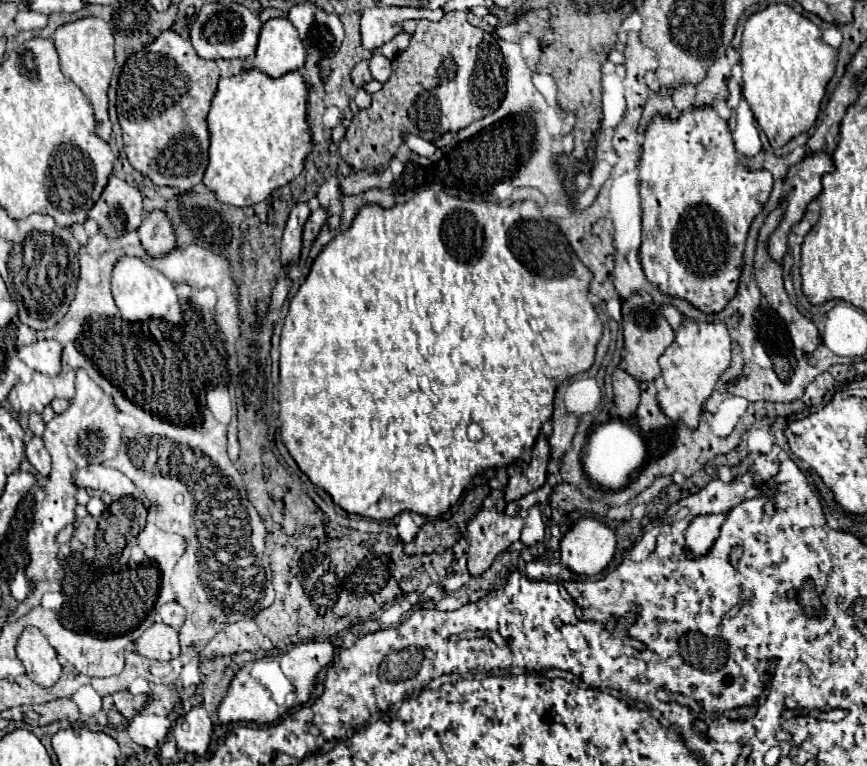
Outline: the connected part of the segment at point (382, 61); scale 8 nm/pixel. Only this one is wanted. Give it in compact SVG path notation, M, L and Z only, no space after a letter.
M374 54L370 58L370 72L372 72L372 78L378 80L378 82L386 82L390 78L390 60L382 54Z

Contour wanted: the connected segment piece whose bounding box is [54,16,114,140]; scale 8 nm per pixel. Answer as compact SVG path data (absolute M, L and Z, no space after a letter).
M88 16L80 18L68 24L62 24L56 28L54 34L54 44L60 54L60 66L64 76L68 76L74 84L78 84L84 94L90 98L94 112L96 112L96 134L102 140L110 140L112 126L108 120L108 86L110 86L110 76L114 68L114 28L106 24L106 20L98 16Z

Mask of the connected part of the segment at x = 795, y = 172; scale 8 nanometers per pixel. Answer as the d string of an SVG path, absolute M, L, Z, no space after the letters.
M812 154L800 160L798 164L790 166L788 176L786 176L788 208L784 212L780 228L770 236L770 244L768 244L770 256L774 260L782 260L782 256L786 254L786 238L792 226L800 222L808 202L818 198L822 190L822 176L832 170L834 170L832 160L826 154Z

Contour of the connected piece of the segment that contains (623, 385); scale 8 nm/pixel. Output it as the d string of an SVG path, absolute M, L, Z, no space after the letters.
M616 368L612 372L612 388L614 388L614 404L616 404L618 416L624 420L630 420L640 400L638 382L626 370Z

